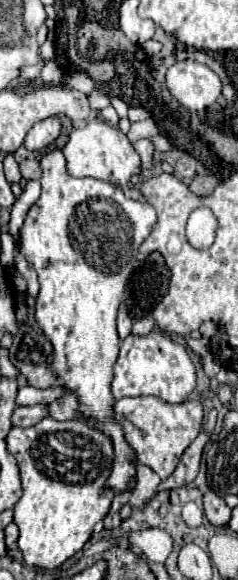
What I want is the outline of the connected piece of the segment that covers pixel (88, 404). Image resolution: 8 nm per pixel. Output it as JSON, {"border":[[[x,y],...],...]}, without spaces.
{"border":[[[58,148],[44,154],[40,166],[42,194],[30,206],[20,228],[20,252],[32,262],[40,280],[36,322],[54,346],[52,370],[80,398],[80,414],[112,436],[116,464],[108,486],[122,492],[136,484],[136,460],[112,416],[110,382],[120,346],[116,312],[124,300],[128,276],[136,266],[138,248],[156,226],[156,210],[150,204],[126,198],[118,186],[108,182],[72,178]]]}

